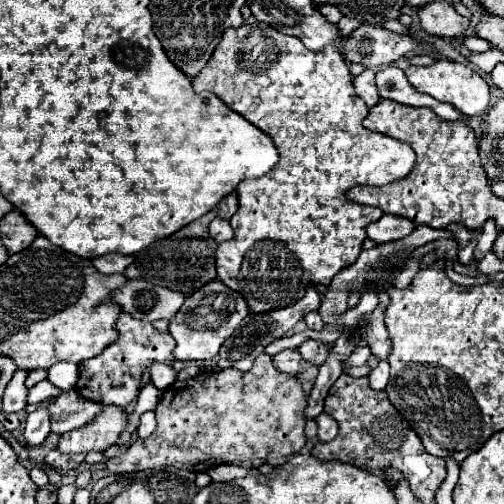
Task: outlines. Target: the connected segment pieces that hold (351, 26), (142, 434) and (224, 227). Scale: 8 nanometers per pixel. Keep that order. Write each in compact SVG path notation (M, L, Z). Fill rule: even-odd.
M344 16L344 18L342 18L342 20L338 22L338 28L340 28L340 35L350 35L361 24L363 24L362 20L356 20L356 18Z
M144 412L144 414L140 416L140 426L138 426L136 434L138 434L138 438L146 438L148 434L152 434L152 432L154 432L154 428L156 428L154 412Z
M214 218L212 224L210 224L210 236L212 236L216 242L224 242L224 240L234 238L234 230L232 230L232 226L230 226L226 220Z

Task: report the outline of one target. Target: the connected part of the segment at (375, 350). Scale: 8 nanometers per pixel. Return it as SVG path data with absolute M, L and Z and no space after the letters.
M376 306L376 310L370 314L368 324L364 328L366 328L366 334L368 334L368 346L370 346L372 354L380 360L388 360L388 356L392 352L392 342L390 342L388 330L384 326L382 306Z

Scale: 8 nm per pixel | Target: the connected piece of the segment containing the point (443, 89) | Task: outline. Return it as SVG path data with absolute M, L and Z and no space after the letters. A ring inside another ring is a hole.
M438 60L434 66L408 66L406 76L418 92L430 94L440 102L452 102L458 110L462 110L468 116L482 116L482 114L486 114L486 110L490 106L490 86L478 72L474 72L466 64Z

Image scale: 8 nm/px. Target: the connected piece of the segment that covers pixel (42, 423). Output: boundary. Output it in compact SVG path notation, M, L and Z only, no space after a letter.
M38 408L38 410L30 412L28 420L26 420L26 430L24 430L26 444L30 448L40 446L46 440L48 434L50 434L50 416L48 416L48 410L46 408Z

